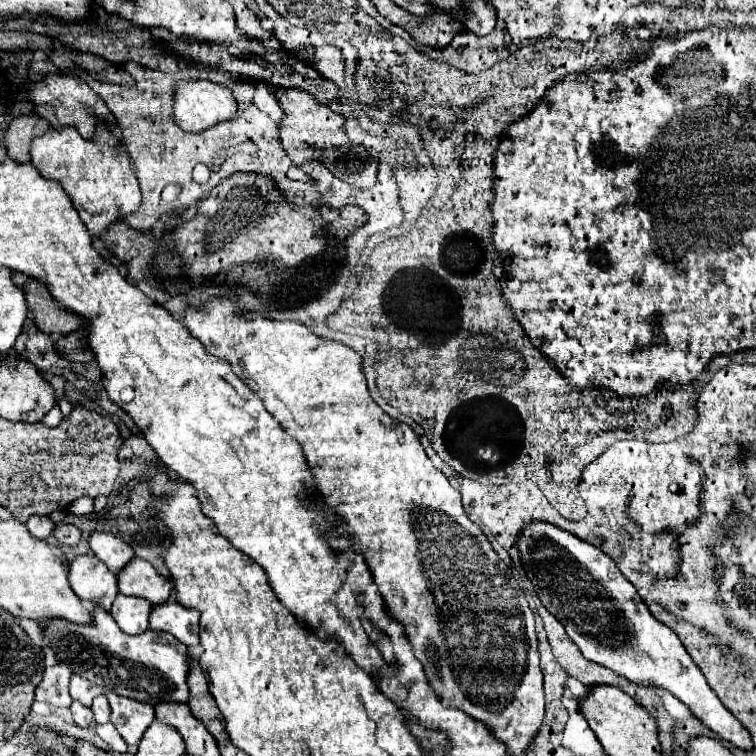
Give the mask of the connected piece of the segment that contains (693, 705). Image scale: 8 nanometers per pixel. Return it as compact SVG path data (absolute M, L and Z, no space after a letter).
M544 522L526 526L520 534L518 548L538 598L562 622L568 638L580 648L586 660L610 668L640 686L662 688L674 694L722 740L752 754L752 736L748 730L744 730L742 722L738 722L708 686L680 638L650 614L634 584L622 576L602 550Z

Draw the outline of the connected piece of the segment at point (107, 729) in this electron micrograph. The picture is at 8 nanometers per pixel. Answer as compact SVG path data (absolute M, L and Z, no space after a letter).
M108 722L108 724L100 724L100 726L96 726L96 732L98 732L98 736L106 742L106 744L110 744L112 746L112 750L114 752L126 752L126 742L122 740L122 736L118 734L118 730Z

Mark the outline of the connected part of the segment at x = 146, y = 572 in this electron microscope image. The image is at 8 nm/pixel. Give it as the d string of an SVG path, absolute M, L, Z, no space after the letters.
M134 556L128 562L128 566L120 570L116 578L118 578L118 588L122 594L140 596L154 604L160 604L170 598L172 584L164 576L160 576L150 562L138 556Z

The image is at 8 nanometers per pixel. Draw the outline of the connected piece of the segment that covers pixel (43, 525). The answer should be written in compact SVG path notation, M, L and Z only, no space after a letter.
M34 514L34 516L28 518L26 528L30 530L32 536L36 536L40 540L46 540L52 534L52 530L54 530L54 522L48 516L36 516Z

